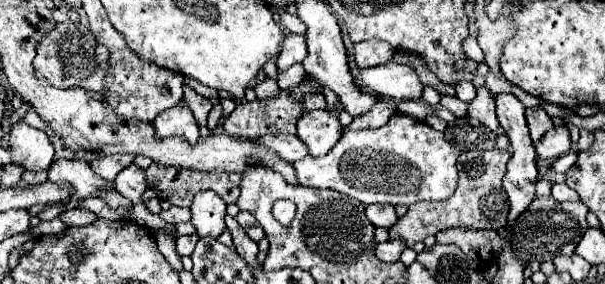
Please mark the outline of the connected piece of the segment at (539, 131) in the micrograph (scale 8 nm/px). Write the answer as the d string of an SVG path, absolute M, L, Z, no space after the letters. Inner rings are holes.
M526 108L526 122L534 142L538 142L554 126L544 108Z

